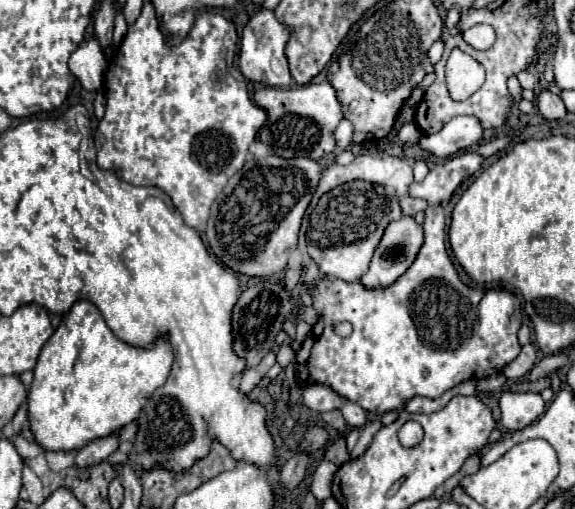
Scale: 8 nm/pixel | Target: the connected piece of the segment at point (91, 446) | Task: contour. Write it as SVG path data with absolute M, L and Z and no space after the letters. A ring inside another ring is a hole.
M119 430L119 432L113 432L113 434L109 434L109 436L91 440L87 446L83 446L83 448L77 452L75 464L85 468L85 466L99 464L99 462L103 462L105 458L109 458L109 456L117 450L117 446L119 446L119 434L121 434L121 430Z

